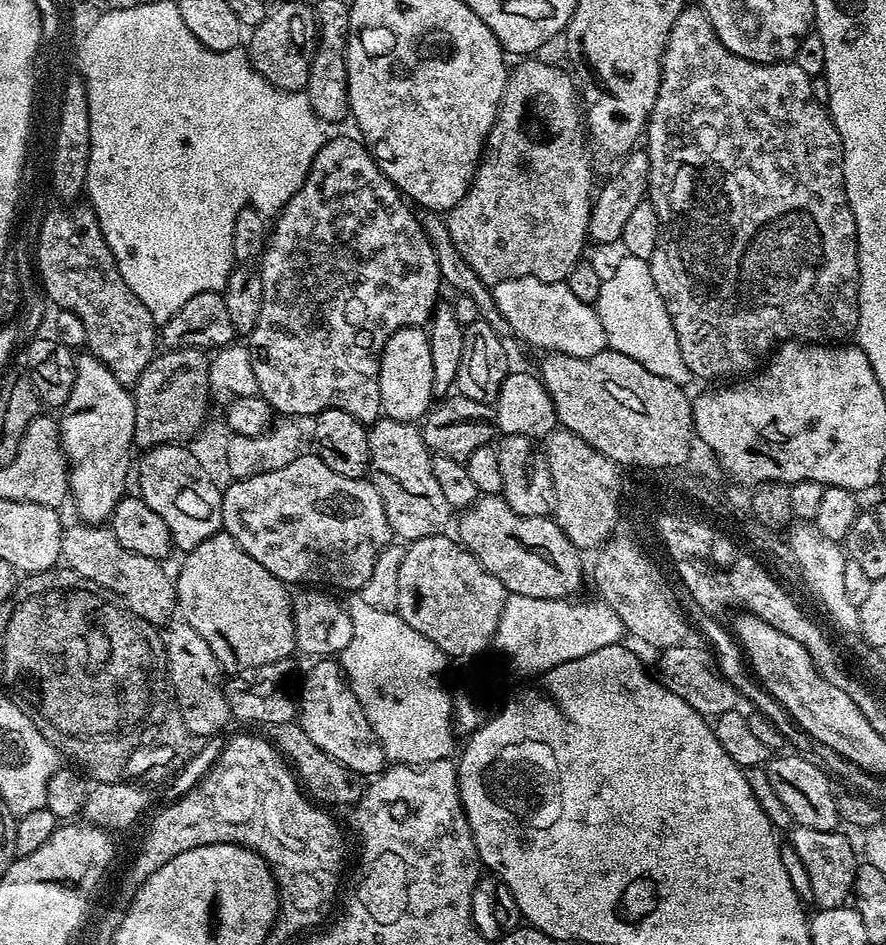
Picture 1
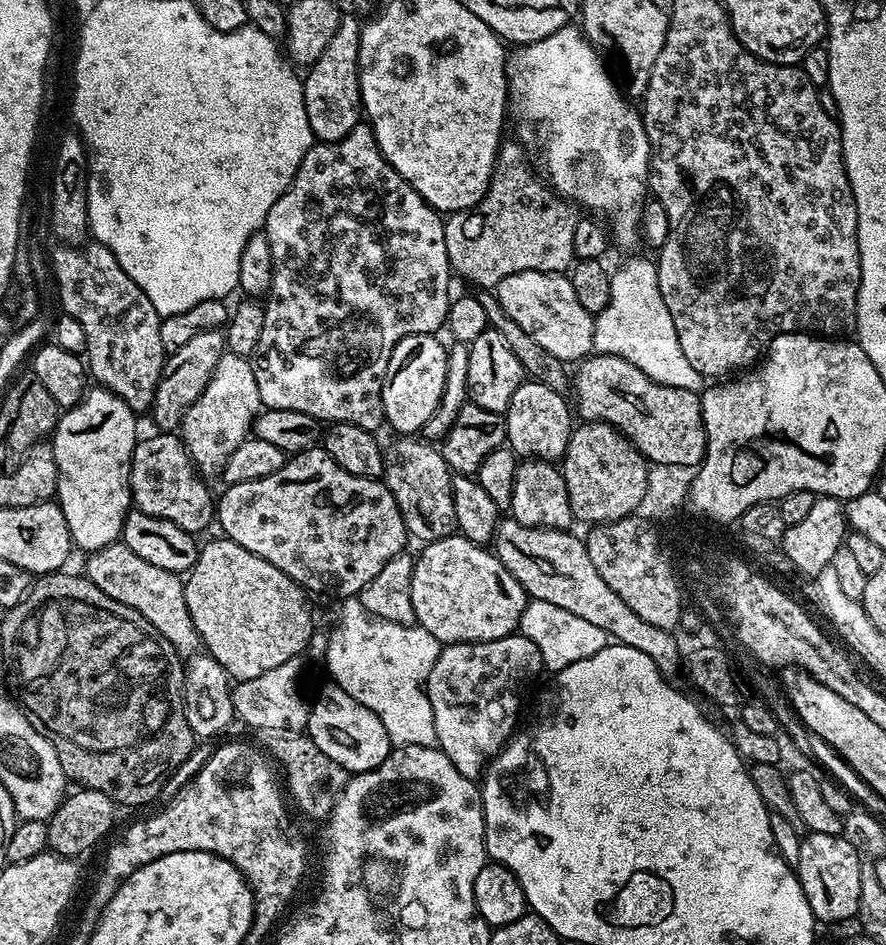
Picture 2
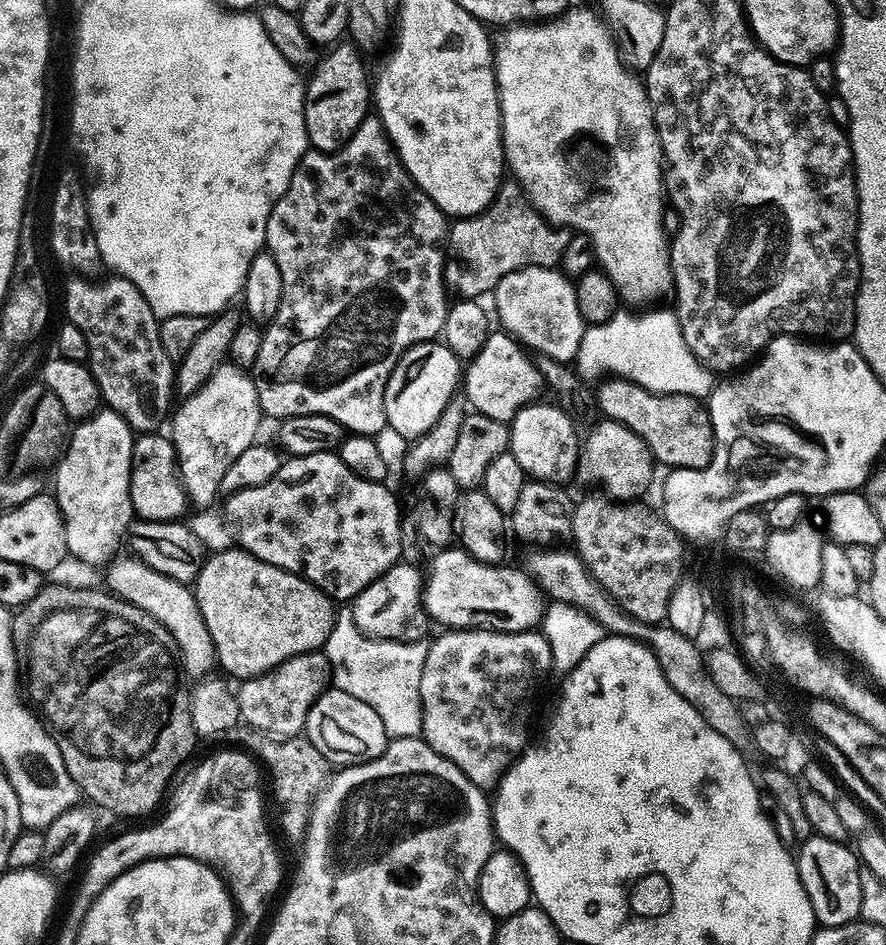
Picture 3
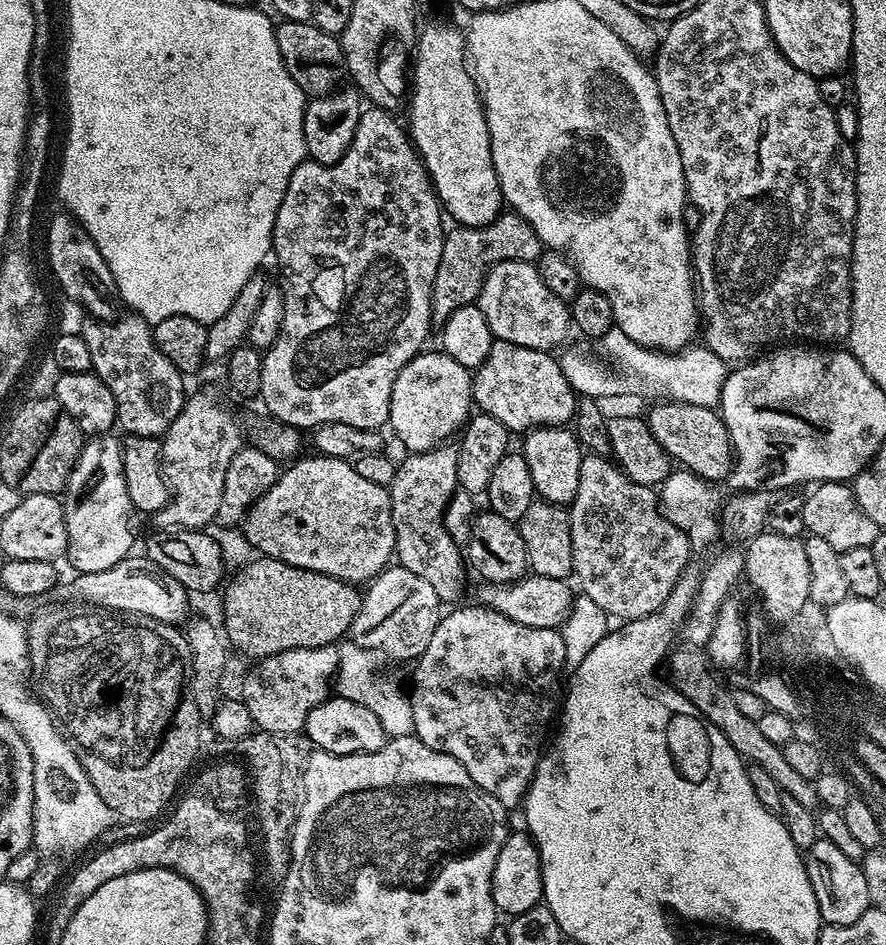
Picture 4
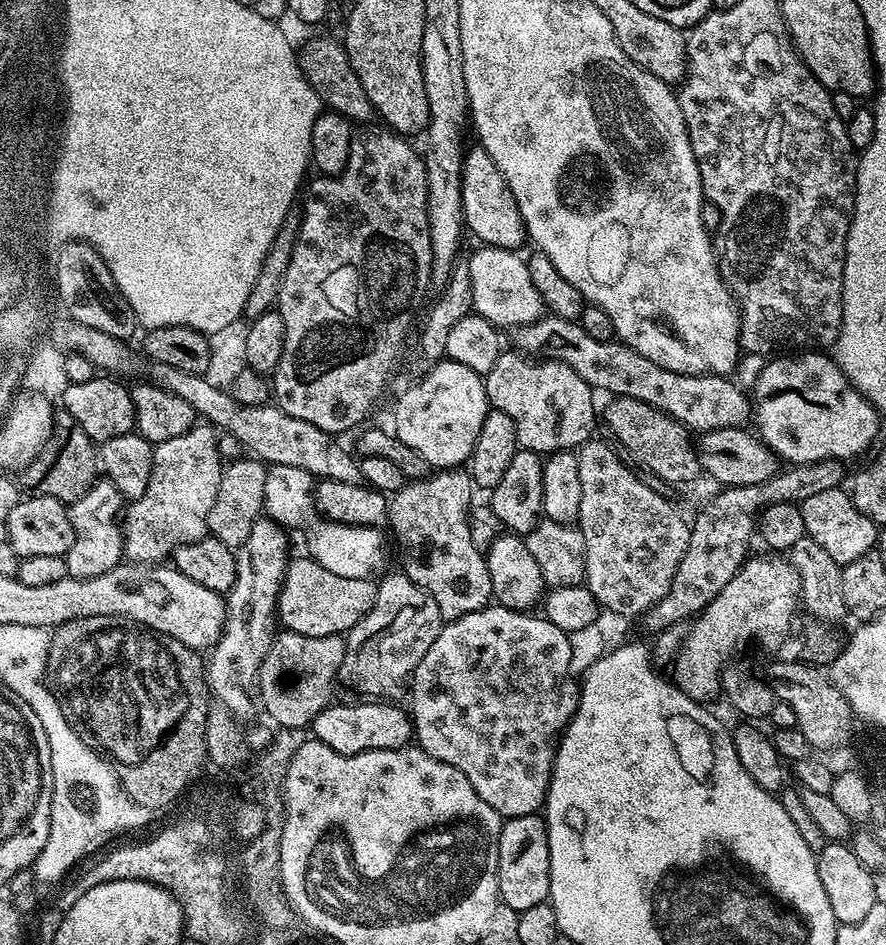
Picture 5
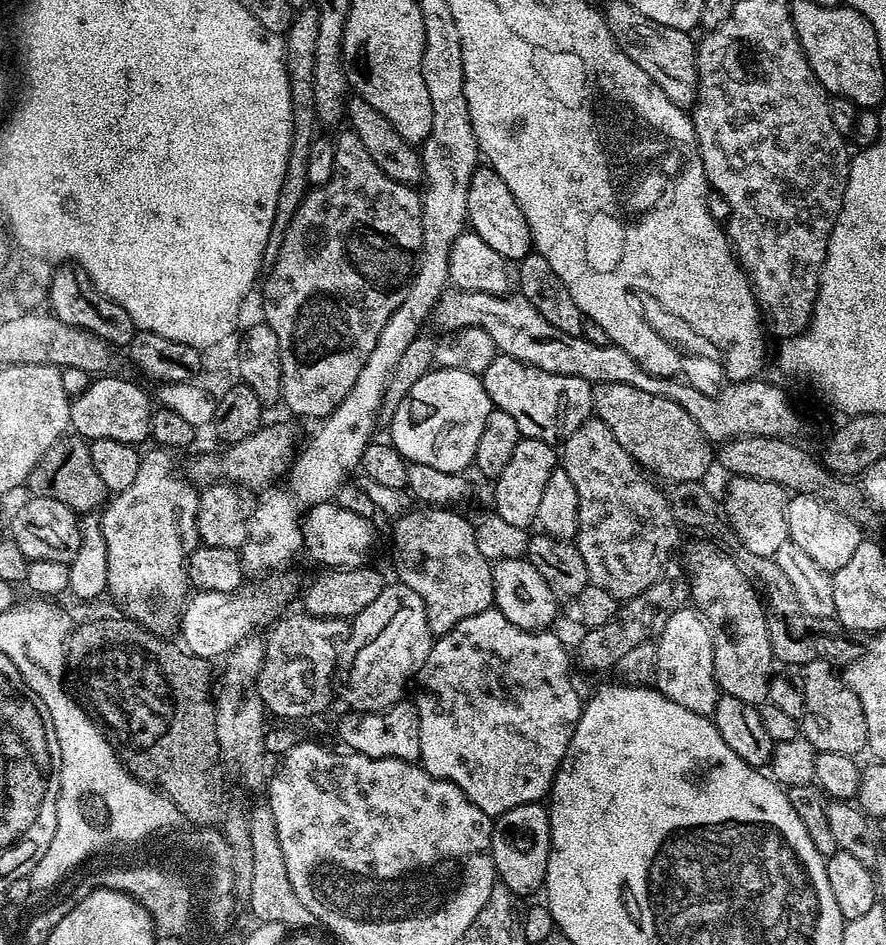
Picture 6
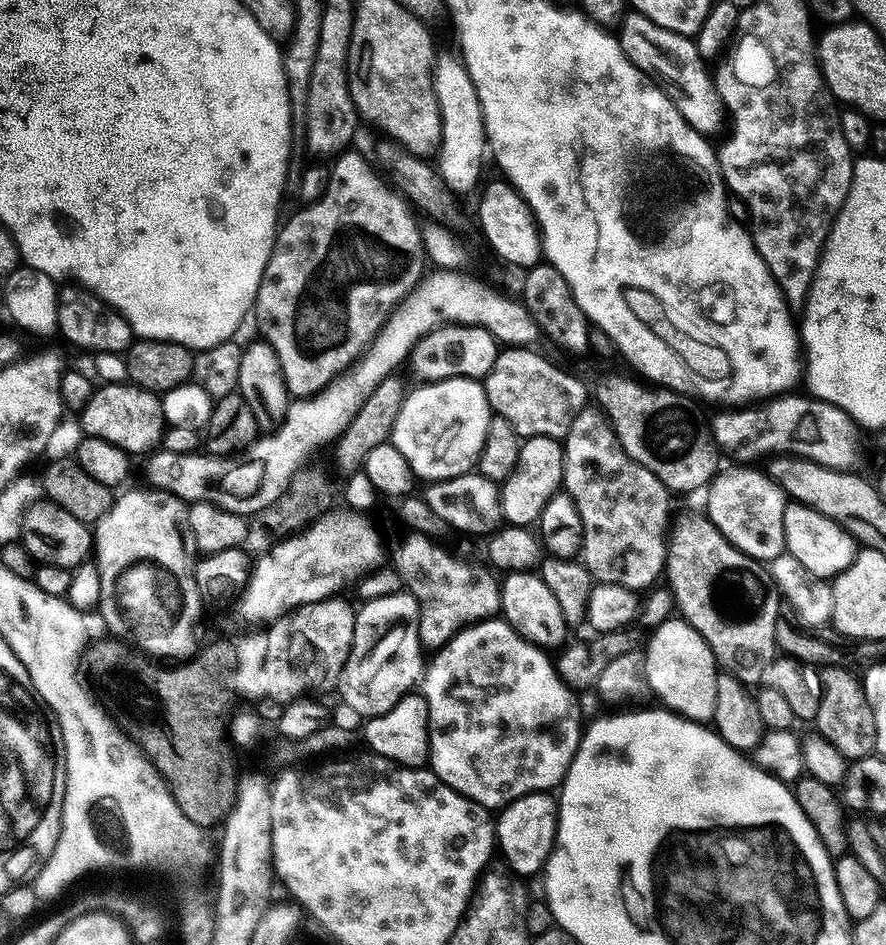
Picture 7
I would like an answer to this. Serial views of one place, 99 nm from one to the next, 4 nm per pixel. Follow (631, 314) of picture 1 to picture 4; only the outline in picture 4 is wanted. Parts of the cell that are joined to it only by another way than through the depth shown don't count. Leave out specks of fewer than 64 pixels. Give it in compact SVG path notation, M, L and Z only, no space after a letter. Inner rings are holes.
M615 326L601 337L600 346L616 362L617 372L606 368L582 348L570 348L559 355L562 372L579 397L606 400L616 396L636 396L716 408L721 400L722 386L730 375L729 363L718 358L706 346L692 346L678 353L662 352L642 347Z

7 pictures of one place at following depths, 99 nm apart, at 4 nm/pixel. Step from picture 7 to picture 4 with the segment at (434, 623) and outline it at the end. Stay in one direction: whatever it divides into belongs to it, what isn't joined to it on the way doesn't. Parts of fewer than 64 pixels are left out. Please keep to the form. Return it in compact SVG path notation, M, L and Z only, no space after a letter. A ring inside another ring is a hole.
M445 442L405 457L397 463L394 482L390 485L396 531L395 559L399 567L418 574L418 578L426 578L441 602L456 600L464 592L466 556L444 525L444 511L458 490L458 447Z

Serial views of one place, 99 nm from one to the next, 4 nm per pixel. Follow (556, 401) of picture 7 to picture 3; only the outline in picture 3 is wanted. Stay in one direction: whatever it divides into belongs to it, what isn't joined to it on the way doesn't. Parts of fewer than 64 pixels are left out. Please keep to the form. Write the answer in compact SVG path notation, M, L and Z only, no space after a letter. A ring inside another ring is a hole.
M503 330L489 331L486 346L482 346L482 350L478 350L478 354L467 361L462 372L462 392L468 395L467 403L472 403L475 411L486 414L486 418L505 422L511 422L518 410L526 405L539 401L540 391L543 393L545 388L535 359L525 351L519 340Z

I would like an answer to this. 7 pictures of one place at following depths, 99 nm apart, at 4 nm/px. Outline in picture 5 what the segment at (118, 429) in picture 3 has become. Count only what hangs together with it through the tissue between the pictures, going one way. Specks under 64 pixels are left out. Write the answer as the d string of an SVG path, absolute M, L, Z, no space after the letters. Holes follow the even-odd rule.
M100 478L90 486L90 490L86 490L86 494L82 494L82 498L67 505L70 526L74 526L74 546L70 546L66 557L69 576L94 578L98 574L106 574L106 570L121 563L124 556L124 533L118 517L125 504L124 496L118 494L118 486L114 486L114 482L107 478Z

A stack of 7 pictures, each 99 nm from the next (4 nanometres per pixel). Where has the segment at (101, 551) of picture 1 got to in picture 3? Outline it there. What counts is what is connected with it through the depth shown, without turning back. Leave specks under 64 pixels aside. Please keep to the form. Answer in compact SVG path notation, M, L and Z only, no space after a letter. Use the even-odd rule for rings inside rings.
M116 558L107 565L108 584L107 591L114 596L119 596L128 604L141 608L146 614L150 614L174 638L174 642L180 651L180 666L185 677L196 676L204 678L208 672L218 664L214 638L210 638L210 630L206 630L206 618L196 601L196 593L185 581L175 580L166 574L158 574L150 566L146 566L140 560L129 558L120 560Z

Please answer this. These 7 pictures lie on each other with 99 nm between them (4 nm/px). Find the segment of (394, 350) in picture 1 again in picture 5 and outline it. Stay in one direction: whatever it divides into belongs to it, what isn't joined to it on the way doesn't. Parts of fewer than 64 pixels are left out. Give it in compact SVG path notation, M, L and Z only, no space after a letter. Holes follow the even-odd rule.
M445 358L436 363L434 370L411 383L396 404L396 439L410 446L410 450L418 450L436 470L458 468L471 461L478 434L482 434L482 422L486 422L490 410L484 376L470 370L470 366L462 366L462 362Z

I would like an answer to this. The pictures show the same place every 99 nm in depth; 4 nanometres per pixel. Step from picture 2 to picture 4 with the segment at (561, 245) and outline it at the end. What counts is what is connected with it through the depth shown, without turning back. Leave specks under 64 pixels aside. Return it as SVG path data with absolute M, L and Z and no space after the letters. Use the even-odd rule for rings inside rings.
M501 211L500 217L481 228L456 226L445 235L442 258L438 258L438 274L432 287L432 323L443 326L446 318L462 306L475 304L483 290L488 271L496 263L507 260L539 261L542 245L538 234L516 212Z

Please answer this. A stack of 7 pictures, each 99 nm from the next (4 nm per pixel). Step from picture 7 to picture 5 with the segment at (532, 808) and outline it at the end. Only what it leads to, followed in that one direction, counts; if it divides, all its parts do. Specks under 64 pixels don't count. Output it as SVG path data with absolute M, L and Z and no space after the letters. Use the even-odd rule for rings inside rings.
M543 815L509 816L501 823L498 838L498 886L500 900L518 913L549 899L550 842Z

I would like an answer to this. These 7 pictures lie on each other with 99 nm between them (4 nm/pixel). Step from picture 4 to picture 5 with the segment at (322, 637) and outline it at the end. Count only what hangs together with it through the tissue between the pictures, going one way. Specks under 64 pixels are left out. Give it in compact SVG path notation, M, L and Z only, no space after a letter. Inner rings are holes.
M307 554L287 561L283 584L277 598L279 623L289 632L314 638L347 634L374 606L378 584L375 579L342 578L326 570Z

